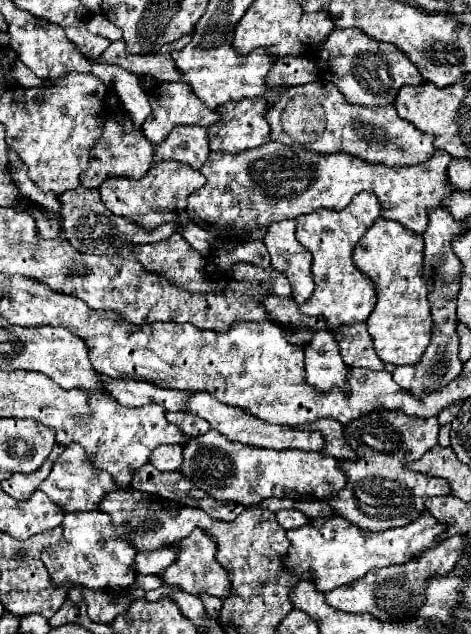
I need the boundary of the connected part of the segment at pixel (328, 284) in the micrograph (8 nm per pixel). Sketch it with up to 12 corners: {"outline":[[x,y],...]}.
{"outline":[[376,195],[296,217],[316,285],[304,315],[328,329],[362,323],[376,287],[352,251]]}

